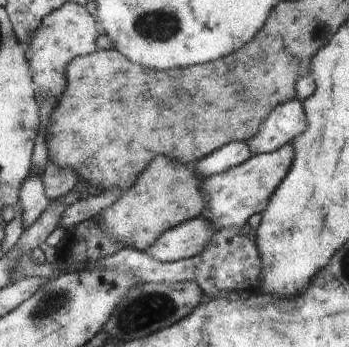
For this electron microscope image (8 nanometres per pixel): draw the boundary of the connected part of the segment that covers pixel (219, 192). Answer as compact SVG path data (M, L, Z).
M287 143L272 152L253 154L241 165L203 179L201 189L208 199L203 216L212 223L214 230L230 228L243 231L243 225L251 215L263 213L280 183L289 175L295 155L293 143Z

